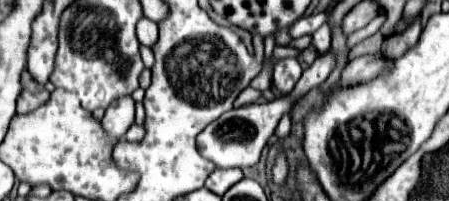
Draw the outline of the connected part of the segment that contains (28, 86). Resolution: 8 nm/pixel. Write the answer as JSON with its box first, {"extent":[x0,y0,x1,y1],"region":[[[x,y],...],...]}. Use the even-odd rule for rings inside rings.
{"extent":[17,71,49,115],"region":[[[25,71],[23,73],[23,91],[21,91],[19,99],[17,99],[17,113],[19,115],[31,113],[37,107],[41,107],[43,103],[47,103],[47,99],[49,99],[49,93],[45,91],[45,87],[35,83],[33,77]]]}

